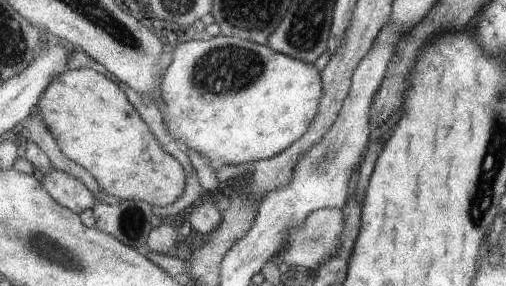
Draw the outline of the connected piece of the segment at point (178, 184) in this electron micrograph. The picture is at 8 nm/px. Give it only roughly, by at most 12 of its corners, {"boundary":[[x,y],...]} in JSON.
{"boundary":[[66,69],[37,110],[111,196],[165,207],[185,193],[124,90]]}

